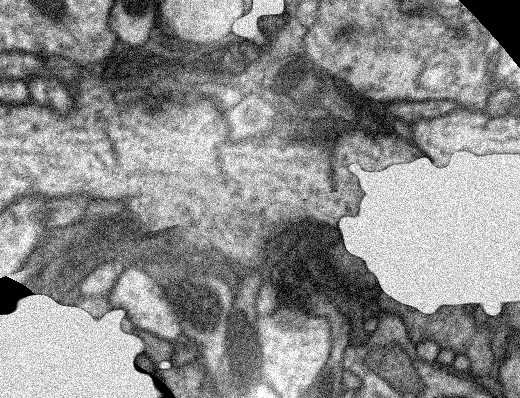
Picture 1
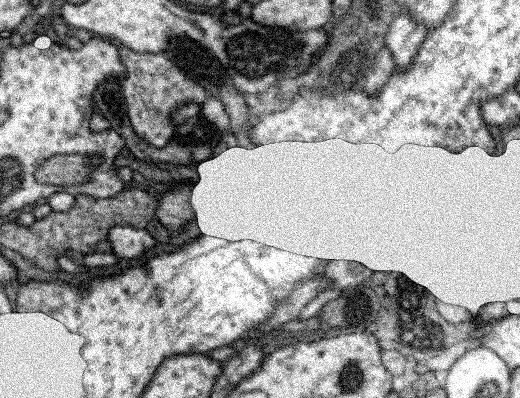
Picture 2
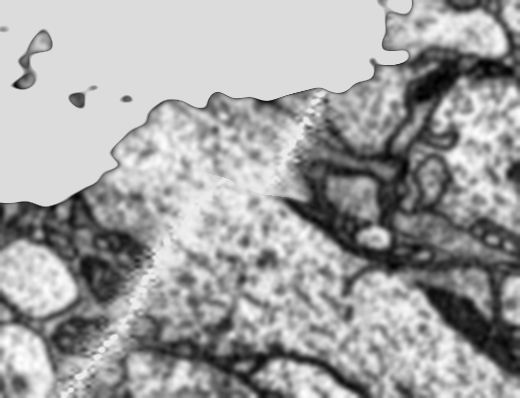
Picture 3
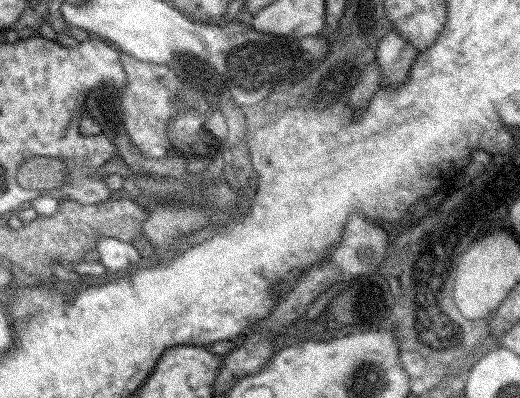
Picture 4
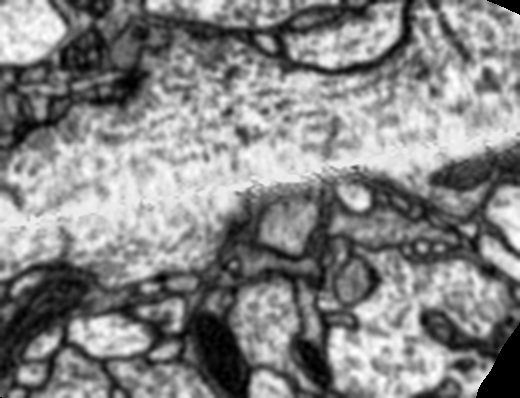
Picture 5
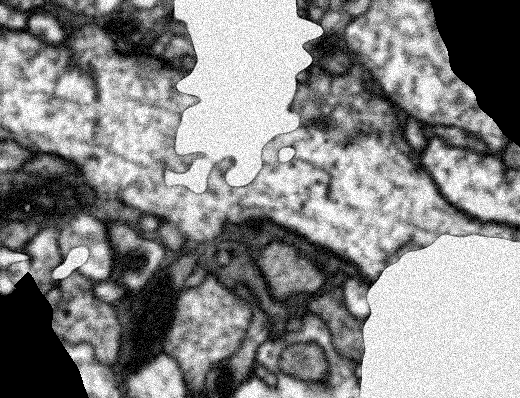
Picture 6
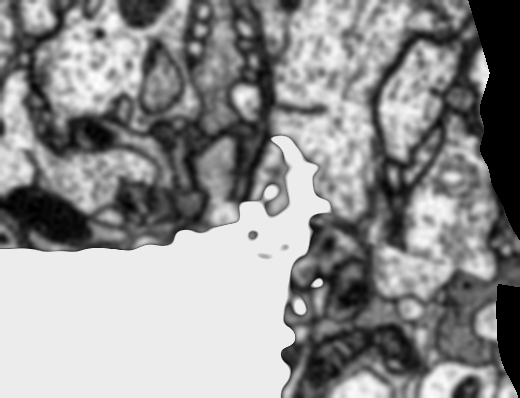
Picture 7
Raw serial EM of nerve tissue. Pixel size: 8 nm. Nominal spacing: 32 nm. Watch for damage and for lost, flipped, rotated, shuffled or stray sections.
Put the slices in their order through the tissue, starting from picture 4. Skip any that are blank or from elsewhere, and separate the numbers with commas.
4, 2, 1, 7, 6, 5, 3

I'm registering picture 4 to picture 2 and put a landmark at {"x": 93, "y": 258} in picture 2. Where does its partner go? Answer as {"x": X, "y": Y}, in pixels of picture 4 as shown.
{"x": 80, "y": 265}

